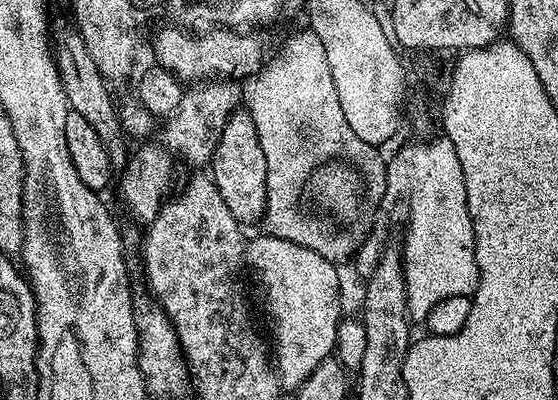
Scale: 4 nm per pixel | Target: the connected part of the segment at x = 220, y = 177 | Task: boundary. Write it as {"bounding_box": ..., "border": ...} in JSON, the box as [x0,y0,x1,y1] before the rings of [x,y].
{"bounding_box":[212,110,268,226],"border":[[[239,110],[228,118],[221,133],[218,149],[212,161],[212,179],[220,190],[220,198],[232,210],[232,218],[249,226],[263,219],[268,198],[268,162],[264,162],[264,150],[260,150],[260,134],[256,134],[256,122],[252,122],[249,112]]]}

